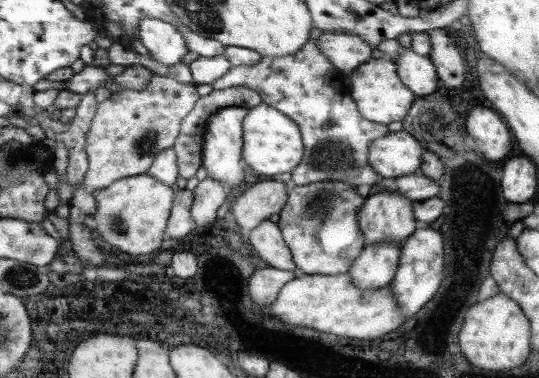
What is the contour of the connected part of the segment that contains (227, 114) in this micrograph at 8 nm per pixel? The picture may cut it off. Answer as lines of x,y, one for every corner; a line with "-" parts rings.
229,106
217,110
208,118
201,148
201,166
207,172
208,178
226,183
230,187
242,180
242,169
238,162
243,158
243,119
247,114
247,107

